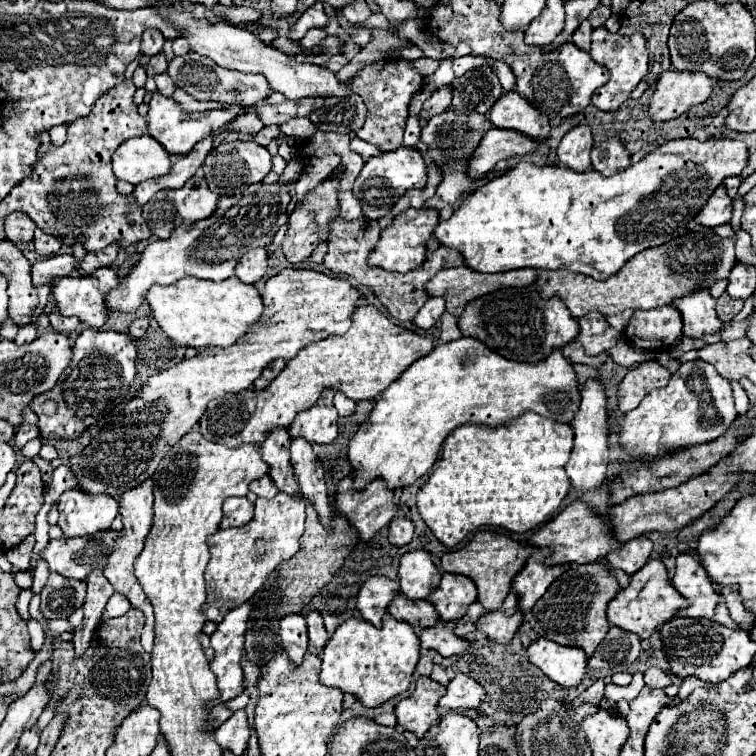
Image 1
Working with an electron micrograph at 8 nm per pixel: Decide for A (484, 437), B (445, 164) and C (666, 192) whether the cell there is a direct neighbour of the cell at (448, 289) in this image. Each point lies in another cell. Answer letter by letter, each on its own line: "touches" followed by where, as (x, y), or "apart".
A: apart
B: apart
C: touches (498, 271)

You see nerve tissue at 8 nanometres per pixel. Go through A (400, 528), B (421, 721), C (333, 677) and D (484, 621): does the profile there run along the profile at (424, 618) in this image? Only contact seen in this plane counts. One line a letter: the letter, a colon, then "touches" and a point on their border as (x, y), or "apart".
A: apart
B: apart
C: touches (403, 620)
D: apart

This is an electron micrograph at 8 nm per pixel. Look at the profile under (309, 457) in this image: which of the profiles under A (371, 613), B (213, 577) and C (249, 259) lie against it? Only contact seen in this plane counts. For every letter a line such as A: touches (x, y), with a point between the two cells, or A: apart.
A: apart
B: touches (305, 497)
C: apart

